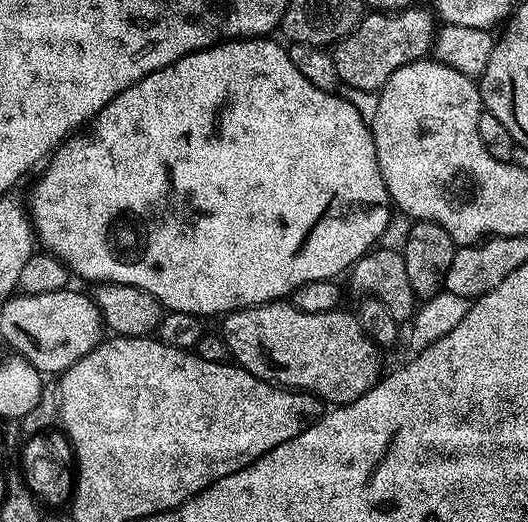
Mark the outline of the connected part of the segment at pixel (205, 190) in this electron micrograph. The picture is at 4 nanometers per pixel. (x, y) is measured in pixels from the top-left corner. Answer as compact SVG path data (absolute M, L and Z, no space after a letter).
M273 38L223 40L147 74L107 102L85 130L89 132L70 135L48 157L49 169L35 188L33 204L31 200L31 214L40 243L42 240L48 251L60 257L74 277L142 288L159 301L162 309L186 312L198 318L213 316L216 312L228 314L253 304L277 302L307 282L331 280L340 277L340 272L348 273L361 257L373 251L391 219L389 191L379 170L373 130L351 101L307 82L295 62L291 62L288 47L281 44L276 44Z

